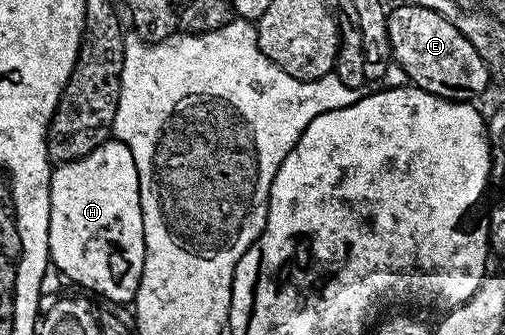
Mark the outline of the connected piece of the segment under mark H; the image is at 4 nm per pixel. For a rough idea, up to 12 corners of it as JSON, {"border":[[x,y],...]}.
{"border":[[110,140],[49,176],[49,260],[109,302],[143,276],[139,172]]}

